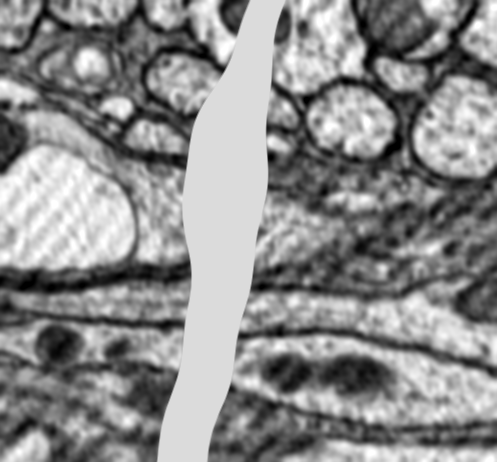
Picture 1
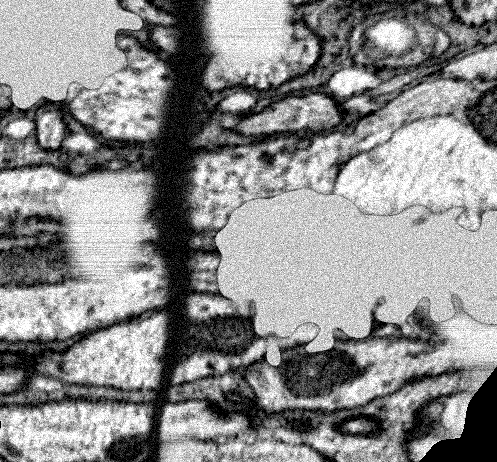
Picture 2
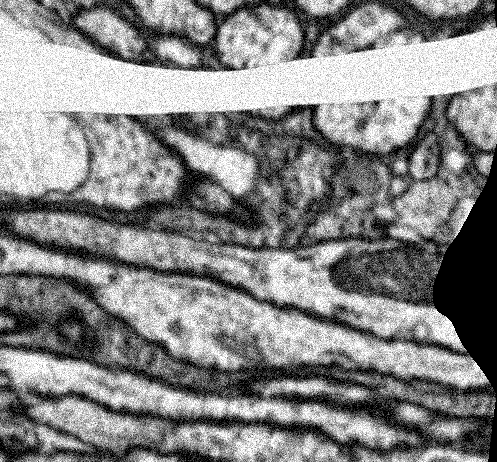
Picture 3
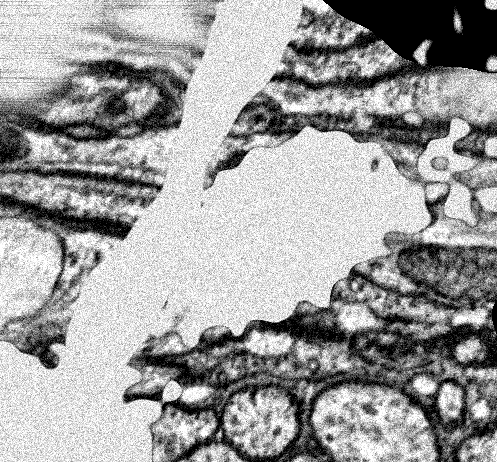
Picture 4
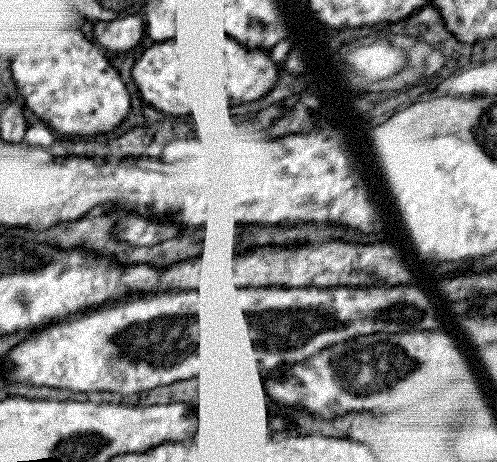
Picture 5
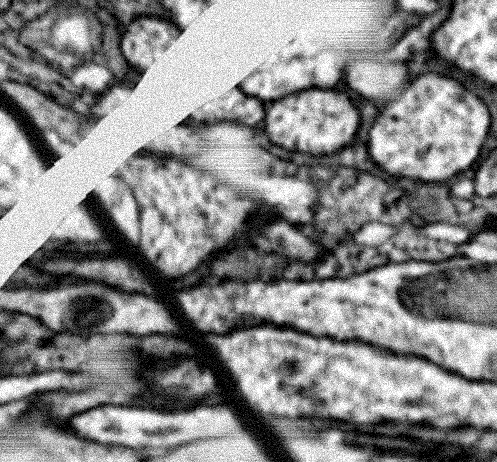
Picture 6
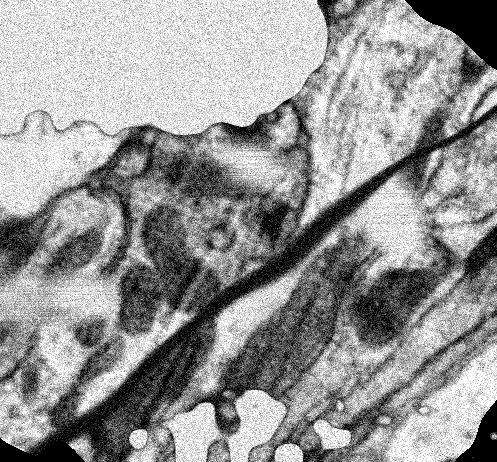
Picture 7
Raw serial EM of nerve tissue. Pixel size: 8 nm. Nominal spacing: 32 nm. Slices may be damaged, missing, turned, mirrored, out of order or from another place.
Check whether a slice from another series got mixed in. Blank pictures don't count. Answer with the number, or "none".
7

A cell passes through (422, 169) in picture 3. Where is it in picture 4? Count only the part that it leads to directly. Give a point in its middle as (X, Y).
(449, 401)

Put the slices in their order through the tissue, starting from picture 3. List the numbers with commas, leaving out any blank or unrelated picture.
3, 6, 4, 1, 2, 5

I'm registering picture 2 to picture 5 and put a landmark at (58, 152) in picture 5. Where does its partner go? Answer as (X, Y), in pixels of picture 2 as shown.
(105, 157)

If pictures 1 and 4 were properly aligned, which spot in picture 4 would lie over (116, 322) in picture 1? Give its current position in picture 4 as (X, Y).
(58, 173)

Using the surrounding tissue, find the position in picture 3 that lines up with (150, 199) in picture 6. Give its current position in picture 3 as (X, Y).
(101, 147)

